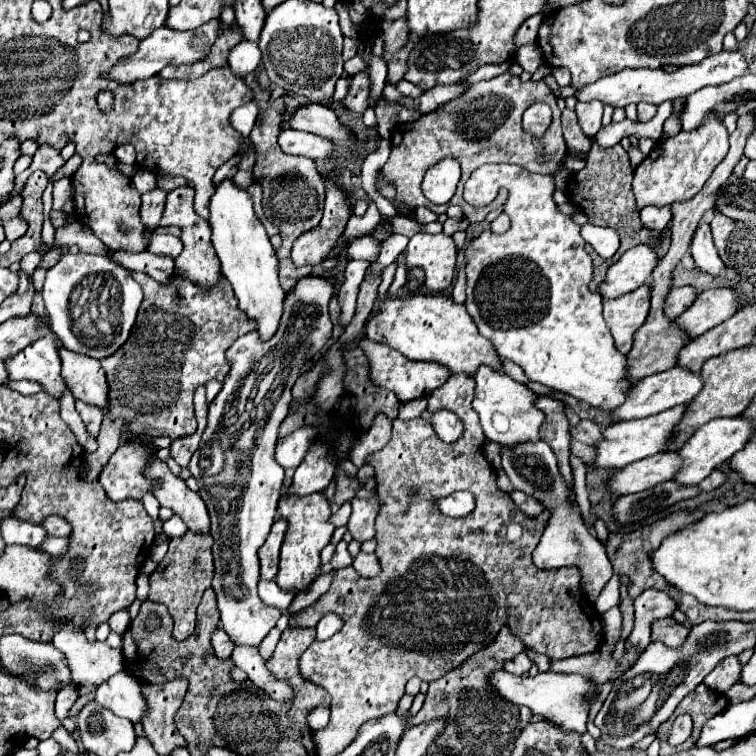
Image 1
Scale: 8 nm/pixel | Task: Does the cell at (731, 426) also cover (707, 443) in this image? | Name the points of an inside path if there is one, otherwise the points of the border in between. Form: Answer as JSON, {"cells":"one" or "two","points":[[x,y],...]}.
{"cells":"one","points":[[717,436]]}

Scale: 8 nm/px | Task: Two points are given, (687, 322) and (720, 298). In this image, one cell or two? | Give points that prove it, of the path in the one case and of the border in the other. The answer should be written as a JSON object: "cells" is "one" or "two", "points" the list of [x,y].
{"cells":"one","points":[[703,308]]}

